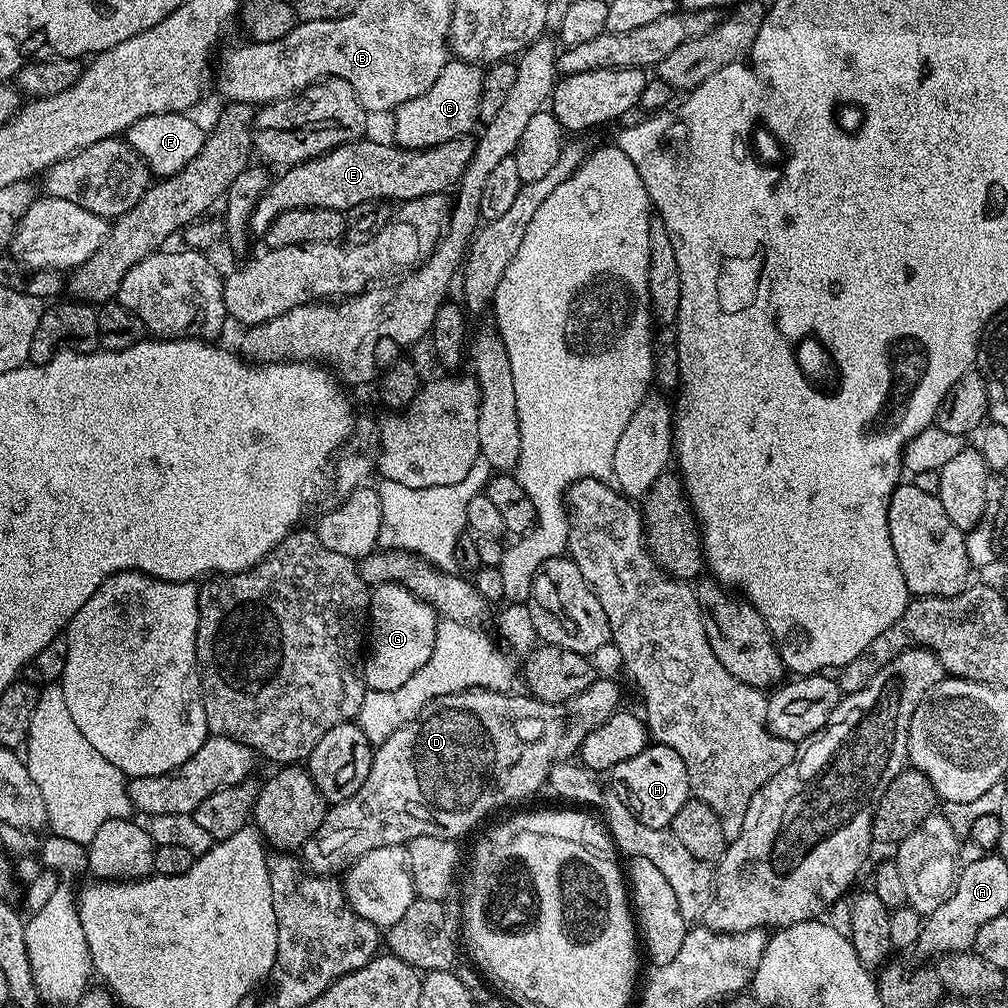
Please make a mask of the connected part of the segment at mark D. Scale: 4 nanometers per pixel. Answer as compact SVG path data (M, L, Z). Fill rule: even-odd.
M604 678L596 679L582 690L582 694L563 704L542 702L531 694L514 695L478 688L432 700L415 720L375 747L370 773L362 789L342 803L329 807L316 833L304 844L303 863L313 873L331 877L347 872L362 854L382 846L404 846L419 836L459 841L460 836L480 823L483 825L483 820L499 808L520 804L530 799L540 787L543 789L552 767L575 757L586 734L621 707L619 686Z

